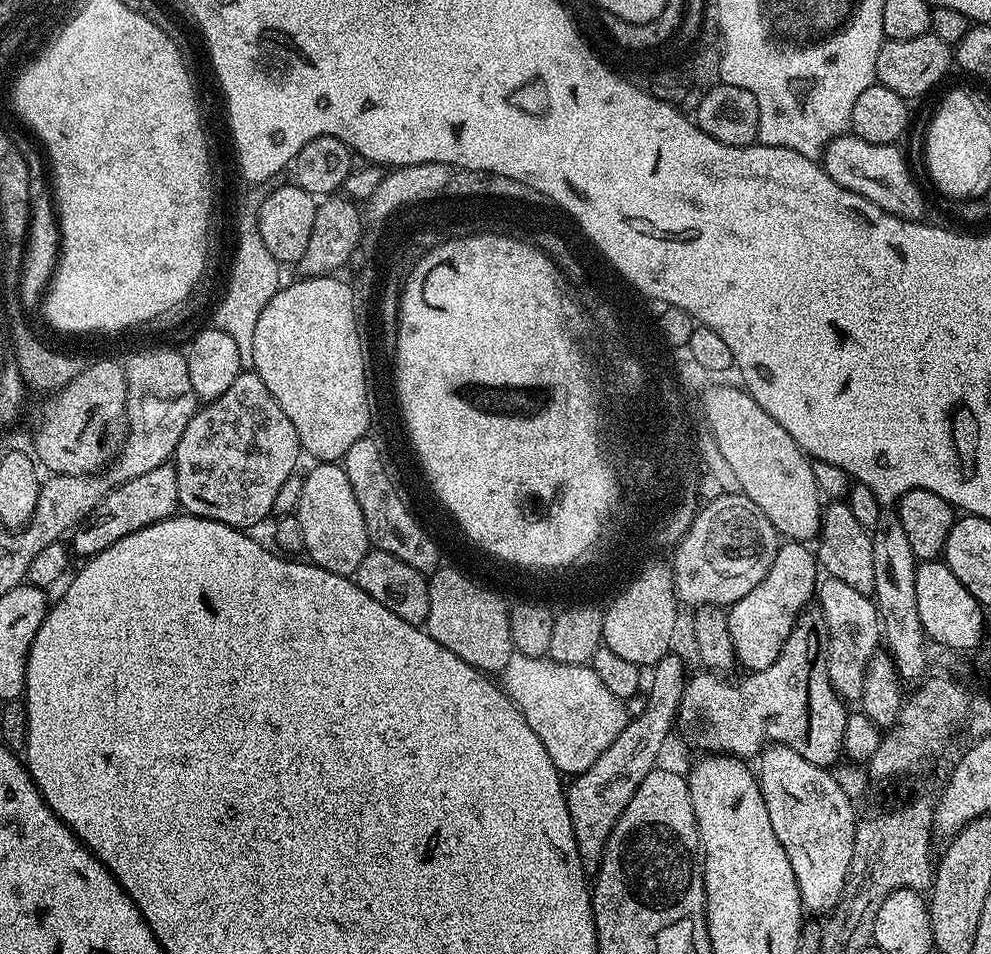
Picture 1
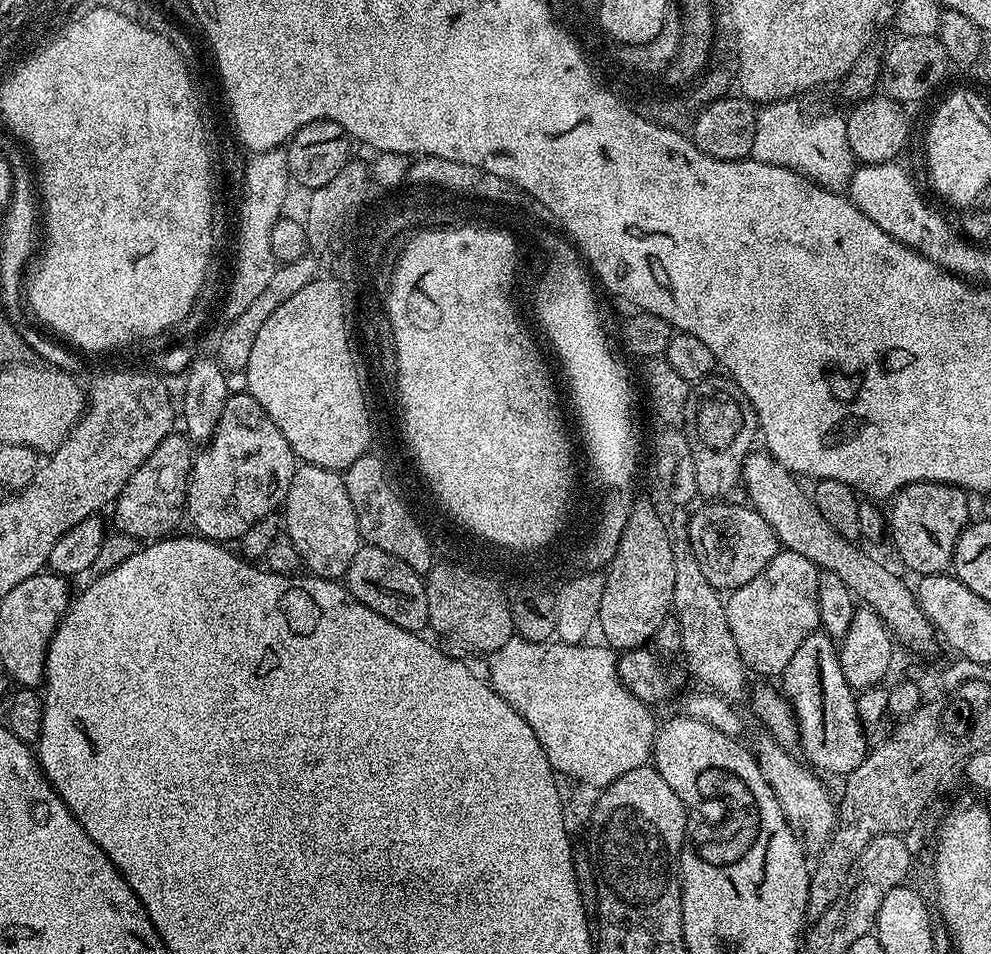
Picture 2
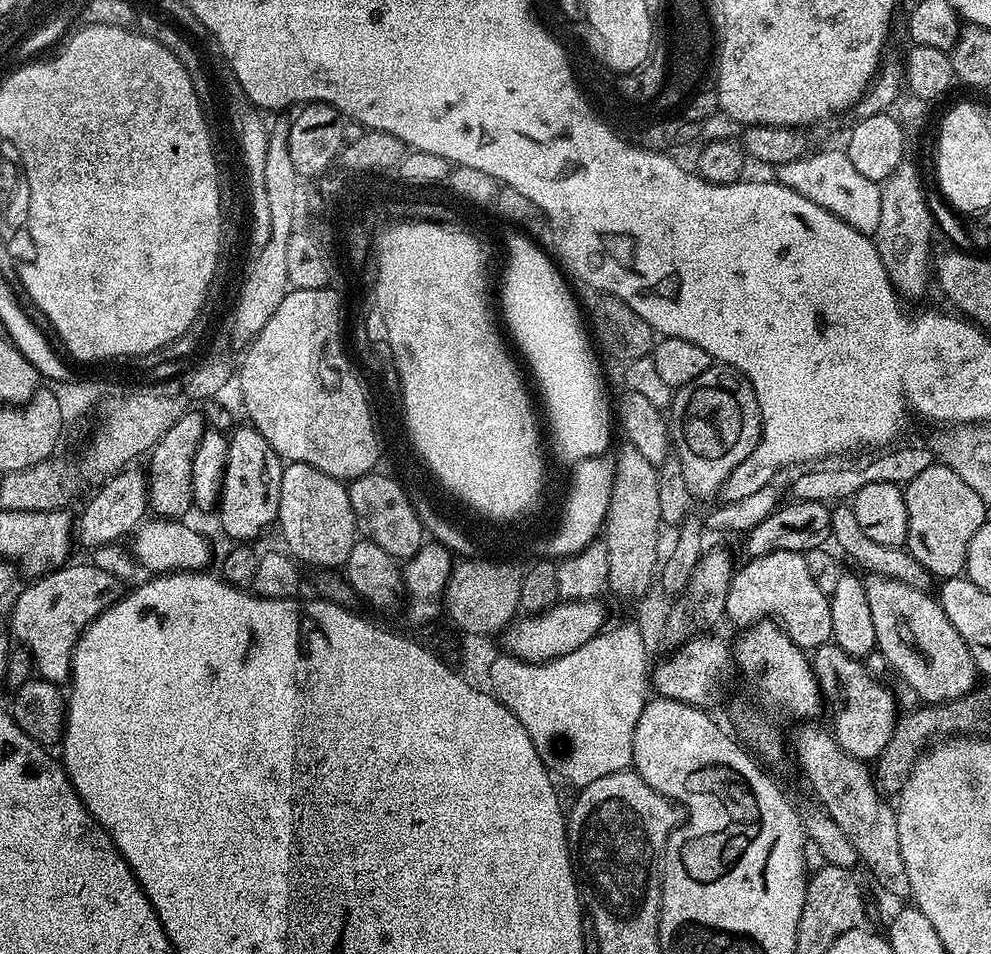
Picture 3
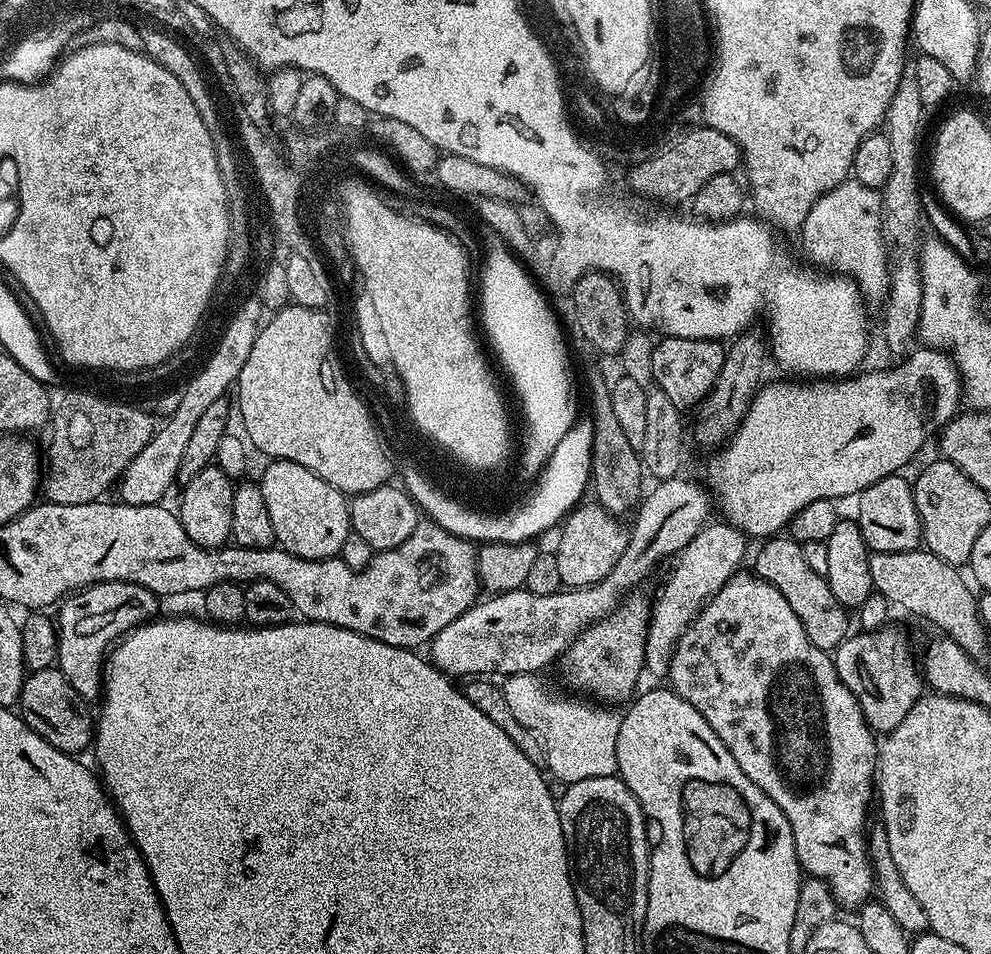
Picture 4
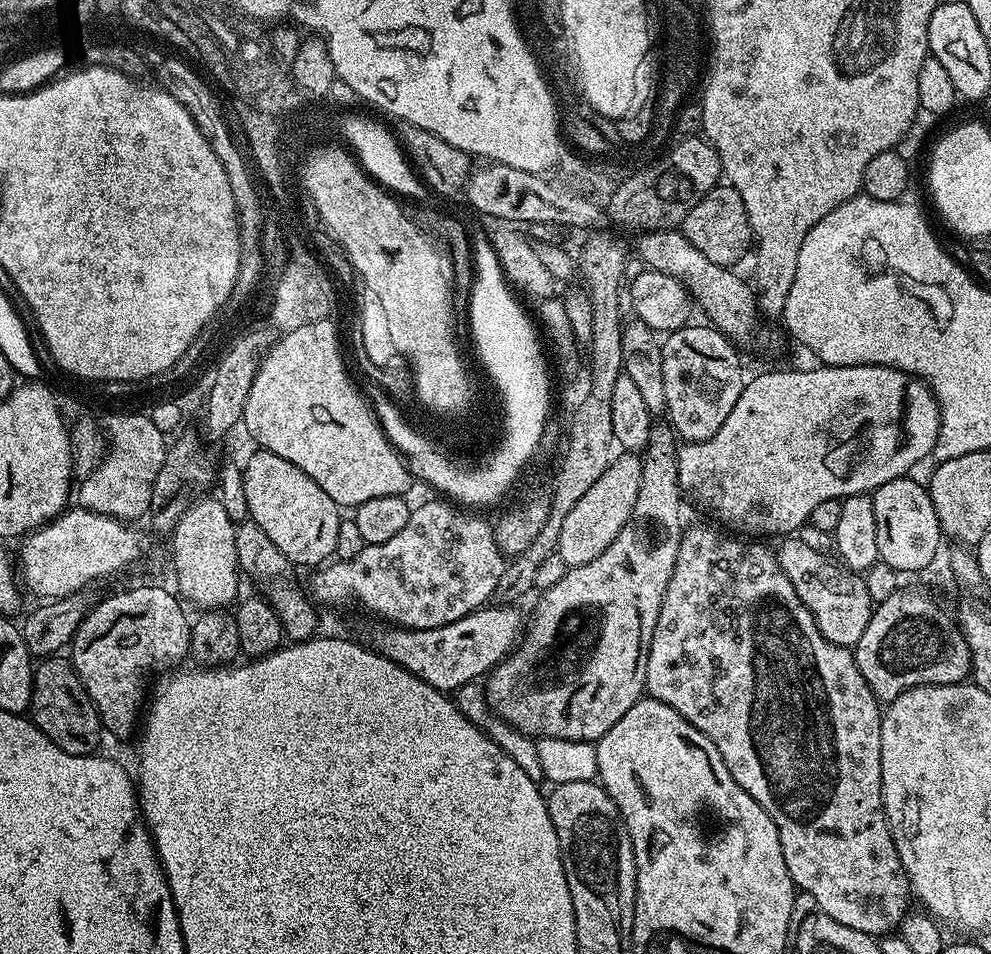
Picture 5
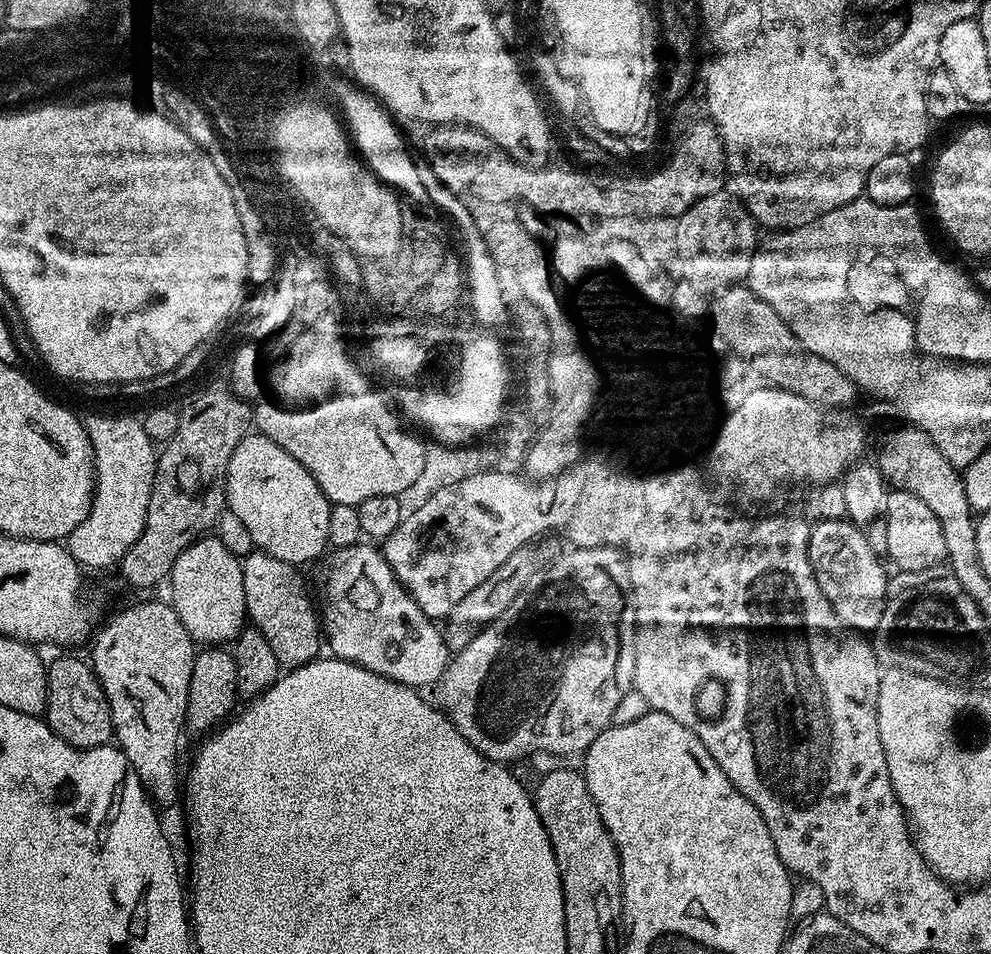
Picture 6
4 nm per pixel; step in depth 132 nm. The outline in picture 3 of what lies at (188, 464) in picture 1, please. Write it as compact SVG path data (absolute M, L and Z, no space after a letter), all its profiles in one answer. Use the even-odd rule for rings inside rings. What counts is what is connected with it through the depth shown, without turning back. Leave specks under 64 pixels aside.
M237 427L228 436L228 457L220 487L218 513L220 528L232 542L255 542L271 524L273 527L277 523L285 461L281 460L274 446L262 438L257 428L242 427Z

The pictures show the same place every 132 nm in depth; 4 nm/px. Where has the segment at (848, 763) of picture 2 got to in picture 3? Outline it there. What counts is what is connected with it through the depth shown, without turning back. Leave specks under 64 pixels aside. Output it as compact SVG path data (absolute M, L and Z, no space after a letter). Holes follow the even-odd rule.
M834 642L815 649L811 661L820 682L823 703L832 707L830 731L840 748L859 760L875 761L882 750L886 750L886 742L890 742L896 729L897 693L888 689L883 679L873 676L857 657L846 654Z

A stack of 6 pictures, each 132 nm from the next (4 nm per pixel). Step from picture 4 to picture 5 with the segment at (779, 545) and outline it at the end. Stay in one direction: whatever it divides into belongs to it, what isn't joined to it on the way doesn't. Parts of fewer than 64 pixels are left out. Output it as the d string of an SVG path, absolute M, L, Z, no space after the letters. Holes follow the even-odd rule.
M796 538L779 541L780 548L775 549L776 561L782 566L786 578L790 578L790 586L794 586L806 610L810 610L822 638L851 649L866 631L874 607L865 577L845 568L831 555L828 557L826 553L811 548L806 541L792 539Z

